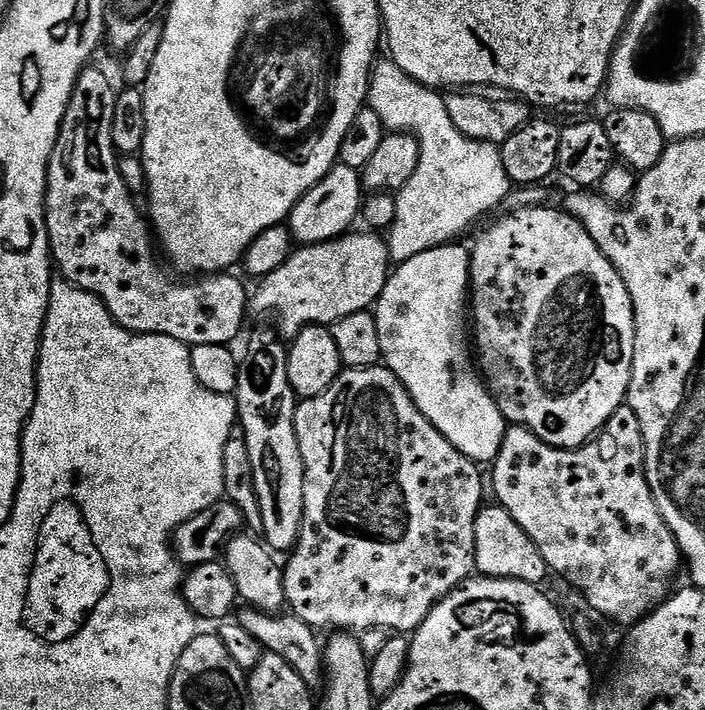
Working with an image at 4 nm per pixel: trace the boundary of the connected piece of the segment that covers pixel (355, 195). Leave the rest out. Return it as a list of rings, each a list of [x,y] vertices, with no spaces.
[[[342,163],[330,169],[322,182],[315,184],[294,206],[286,224],[297,245],[321,244],[327,240],[337,240],[353,227],[352,224],[362,212],[362,176],[359,171]]]

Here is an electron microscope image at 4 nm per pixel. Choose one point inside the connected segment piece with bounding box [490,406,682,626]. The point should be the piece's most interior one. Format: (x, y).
(590, 510)

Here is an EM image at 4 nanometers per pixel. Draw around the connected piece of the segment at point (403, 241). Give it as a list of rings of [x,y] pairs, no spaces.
[[[390,58],[377,59],[370,78],[370,86],[368,87],[367,107],[374,110],[374,114],[378,114],[378,118],[384,123],[385,129],[389,133],[407,132],[415,136],[420,144],[420,161],[418,162],[418,170],[414,170],[414,178],[410,178],[410,182],[406,182],[406,186],[401,188],[396,196],[396,223],[390,229],[390,239],[388,240],[389,257],[397,265],[405,264],[410,258],[414,258],[418,254],[426,254],[426,250],[434,250],[441,248],[443,244],[450,244],[461,239],[460,235],[471,226],[475,220],[483,218],[487,212],[492,212],[497,207],[503,205],[504,199],[507,198],[509,192],[513,191],[514,185],[512,179],[506,174],[506,166],[502,166],[502,154],[499,147],[495,144],[487,144],[486,142],[478,142],[466,138],[466,134],[462,134],[462,130],[458,130],[458,126],[454,126],[454,122],[450,119],[450,110],[446,110],[446,102],[444,96],[437,89],[428,88],[425,84],[420,84],[414,78],[410,78],[410,74],[406,74],[400,67]]]

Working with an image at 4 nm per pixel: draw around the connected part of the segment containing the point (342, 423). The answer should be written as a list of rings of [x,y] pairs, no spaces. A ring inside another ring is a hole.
[[[377,366],[377,367],[374,367],[374,368],[344,368],[344,369],[343,369],[343,371],[341,371],[341,374],[340,374],[340,376],[339,376],[339,378],[337,378],[337,380],[335,380],[335,382],[333,382],[333,383],[332,383],[332,385],[331,385],[331,386],[329,386],[329,387],[328,387],[328,389],[327,389],[327,390],[325,390],[325,391],[324,391],[324,392],[323,392],[323,394],[322,394],[322,395],[321,395],[321,396],[315,396],[315,397],[314,397],[314,398],[310,398],[310,399],[309,399],[309,400],[300,400],[300,401],[299,401],[299,403],[297,403],[297,405],[296,405],[296,437],[297,437],[297,438],[298,438],[298,446],[299,446],[299,447],[300,447],[300,453],[301,453],[301,454],[302,454],[302,462],[303,462],[303,463],[304,463],[304,521],[303,521],[303,522],[302,522],[302,526],[301,526],[301,527],[300,527],[300,541],[298,541],[298,543],[296,543],[296,546],[295,546],[295,548],[293,548],[293,549],[292,549],[292,551],[291,551],[291,553],[290,553],[290,555],[289,555],[289,556],[288,556],[288,557],[287,557],[287,560],[288,560],[288,559],[289,559],[289,560],[288,560],[288,564],[287,564],[287,560],[286,560],[286,563],[285,563],[285,564],[284,564],[284,565],[283,565],[283,570],[284,570],[284,589],[285,589],[285,590],[286,590],[286,598],[287,598],[287,599],[288,599],[288,603],[287,603],[287,607],[288,607],[288,608],[289,608],[289,609],[290,609],[290,612],[291,612],[291,615],[293,615],[293,616],[297,616],[297,618],[299,618],[299,619],[300,619],[300,620],[301,620],[301,621],[302,621],[302,622],[306,622],[306,623],[307,623],[307,624],[308,624],[308,625],[310,625],[310,627],[311,627],[311,628],[314,628],[314,629],[317,629],[317,630],[323,630],[323,628],[332,628],[332,629],[328,629],[328,630],[335,630],[335,631],[336,631],[336,632],[337,632],[337,633],[340,633],[340,634],[359,634],[359,633],[362,633],[362,632],[365,632],[365,631],[366,631],[366,630],[374,630],[374,628],[375,628],[375,627],[382,627],[382,628],[385,628],[385,629],[386,629],[386,630],[390,630],[390,631],[391,631],[391,632],[393,632],[393,633],[394,633],[394,634],[411,634],[411,633],[413,633],[413,632],[415,632],[415,631],[416,631],[416,628],[417,628],[417,627],[418,627],[418,626],[422,626],[422,622],[426,622],[426,614],[430,614],[430,610],[434,610],[434,606],[435,606],[435,605],[436,605],[436,604],[437,604],[437,602],[439,602],[439,601],[440,601],[440,600],[441,600],[441,599],[442,599],[442,598],[446,598],[446,597],[447,597],[447,596],[448,596],[448,595],[450,595],[450,594],[451,594],[451,592],[453,592],[453,590],[455,590],[455,588],[456,588],[456,587],[457,587],[457,586],[459,586],[459,584],[462,584],[462,583],[464,583],[464,581],[465,581],[465,580],[467,580],[467,579],[469,579],[469,577],[471,577],[471,576],[472,576],[472,575],[473,575],[473,572],[474,572],[474,569],[475,569],[475,567],[476,567],[476,551],[475,551],[475,550],[474,550],[474,526],[475,526],[475,525],[476,525],[476,519],[477,519],[477,518],[478,518],[478,514],[479,514],[479,513],[480,513],[480,509],[481,509],[481,507],[482,507],[482,501],[480,501],[480,499],[482,499],[482,498],[483,498],[483,496],[484,496],[484,488],[485,488],[485,492],[486,492],[486,480],[485,480],[485,477],[484,477],[484,480],[483,480],[483,478],[482,478],[482,477],[480,477],[480,472],[481,472],[481,469],[480,469],[480,468],[479,468],[479,467],[478,467],[478,465],[477,465],[477,463],[476,463],[476,461],[475,461],[475,460],[471,460],[471,459],[470,459],[470,458],[466,458],[466,457],[465,457],[465,456],[463,456],[463,455],[462,455],[462,454],[461,454],[461,452],[459,452],[459,450],[457,450],[457,449],[456,449],[456,447],[455,447],[455,446],[454,446],[454,445],[452,445],[452,443],[450,443],[450,441],[449,441],[449,440],[447,440],[447,439],[446,439],[446,438],[445,438],[445,436],[444,436],[444,435],[443,435],[443,434],[442,434],[442,433],[441,433],[441,432],[440,432],[440,431],[438,431],[438,429],[437,429],[437,428],[436,428],[436,427],[435,427],[435,426],[434,426],[434,425],[433,425],[433,424],[431,424],[431,423],[430,423],[430,421],[428,421],[428,420],[427,420],[427,419],[426,419],[426,418],[425,418],[425,416],[424,416],[424,415],[422,415],[422,414],[421,414],[421,413],[420,413],[420,411],[419,411],[419,410],[418,410],[418,406],[417,406],[417,405],[416,405],[416,404],[415,404],[415,402],[413,402],[413,400],[412,400],[412,396],[411,396],[411,395],[410,395],[410,393],[408,393],[408,391],[406,391],[406,389],[404,389],[404,384],[403,384],[403,382],[402,382],[402,381],[401,381],[401,380],[399,380],[399,378],[397,378],[397,376],[396,376],[396,375],[394,375],[394,374],[393,374],[393,372],[391,372],[391,371],[390,371],[390,370],[389,370],[389,369],[388,369],[388,367],[387,367],[387,366]]]

